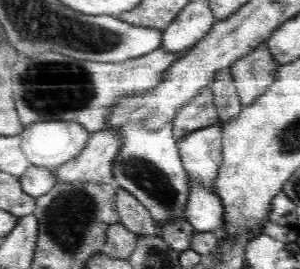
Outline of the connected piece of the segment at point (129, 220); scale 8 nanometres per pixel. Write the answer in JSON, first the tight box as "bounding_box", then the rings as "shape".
{"bounding_box":[115,187,160,237],"shape":[[[118,187],[115,194],[115,203],[120,215],[120,223],[128,231],[135,233],[138,237],[159,237],[160,228],[155,225],[152,215],[148,209],[133,194]]]}

